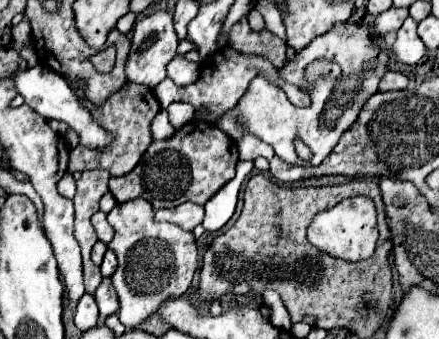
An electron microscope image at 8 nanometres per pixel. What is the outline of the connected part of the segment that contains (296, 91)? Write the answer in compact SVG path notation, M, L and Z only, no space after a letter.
M230 46L226 48L220 48L216 50L212 56L208 56L204 62L202 62L202 70L200 70L200 78L190 84L190 86L184 86L184 88L178 88L170 78L166 78L164 82L160 82L156 88L154 88L154 96L158 98L160 96L160 106L162 108L168 108L168 104L172 102L190 102L196 110L200 106L208 106L210 108L210 122L216 122L216 118L220 118L226 110L234 108L236 102L242 98L242 94L246 92L250 80L258 74L266 74L266 78L270 78L270 82L274 82L274 85L282 88L288 97L288 100L298 107L307 107L311 104L310 90L308 88L300 88L294 84L289 84L285 80L278 78L278 72L276 68L260 58L260 56L242 56L238 54L236 50L232 50Z

